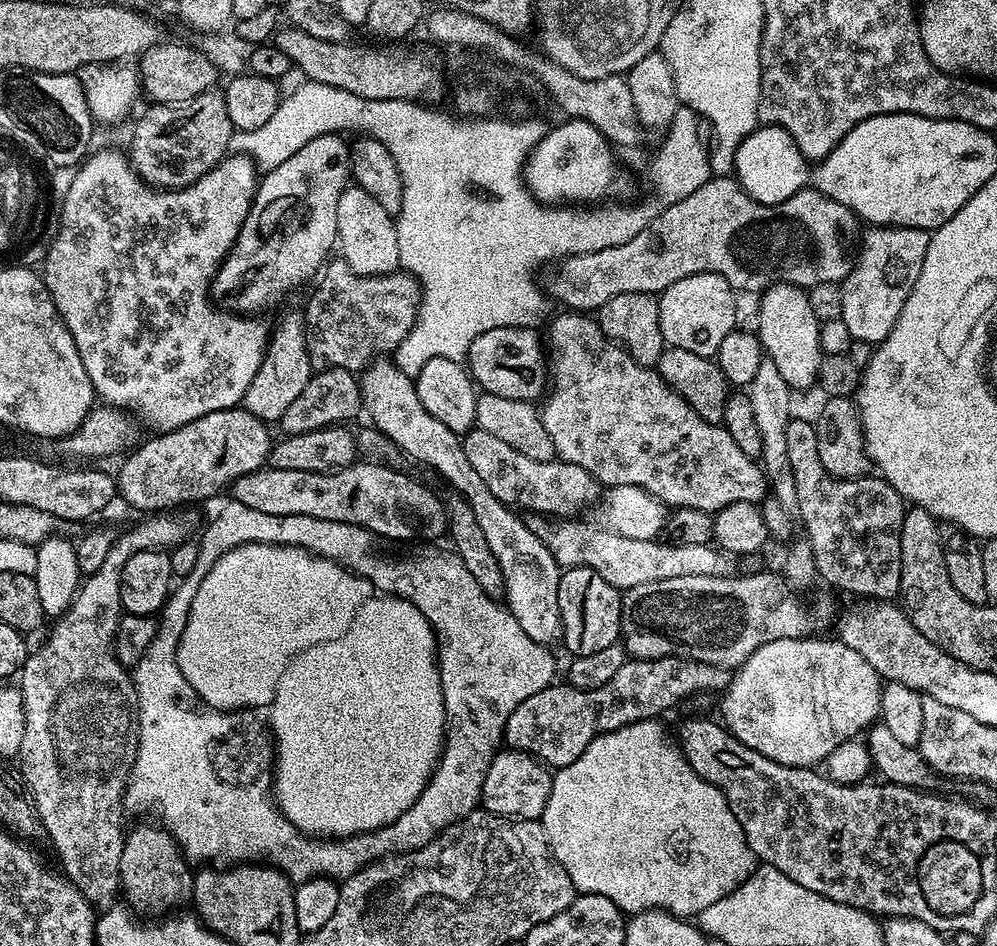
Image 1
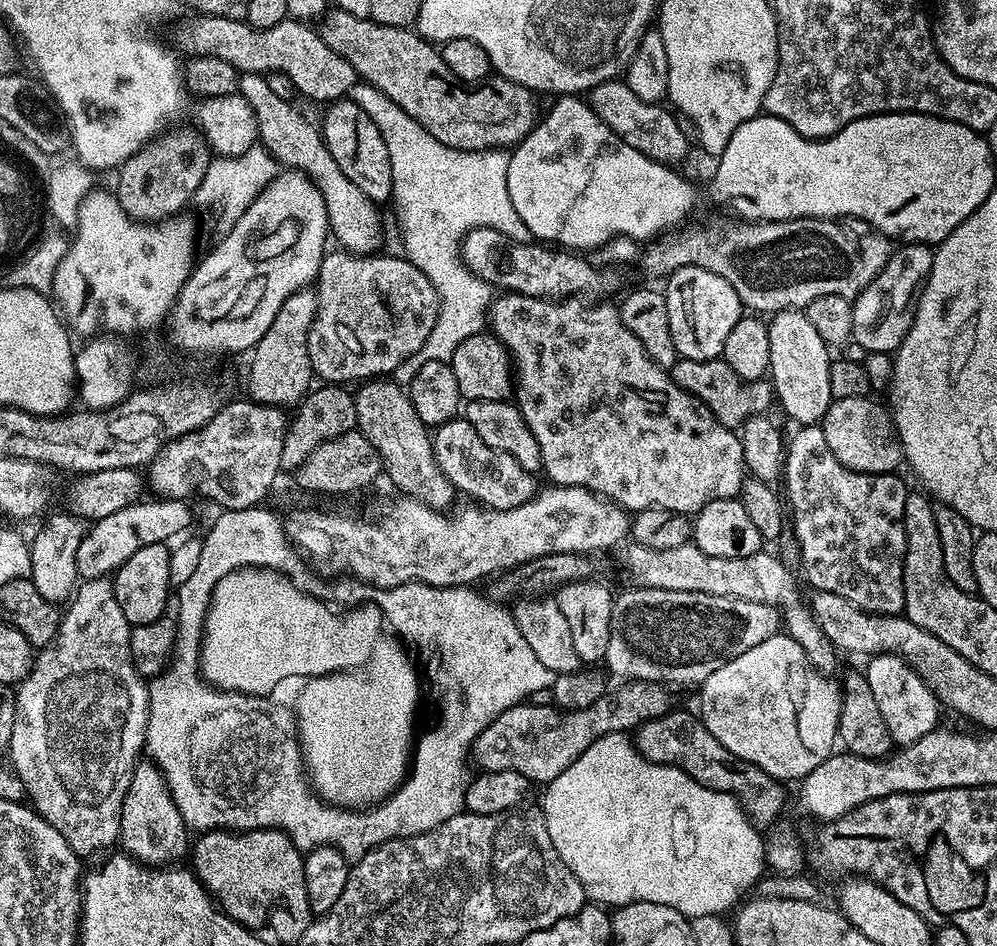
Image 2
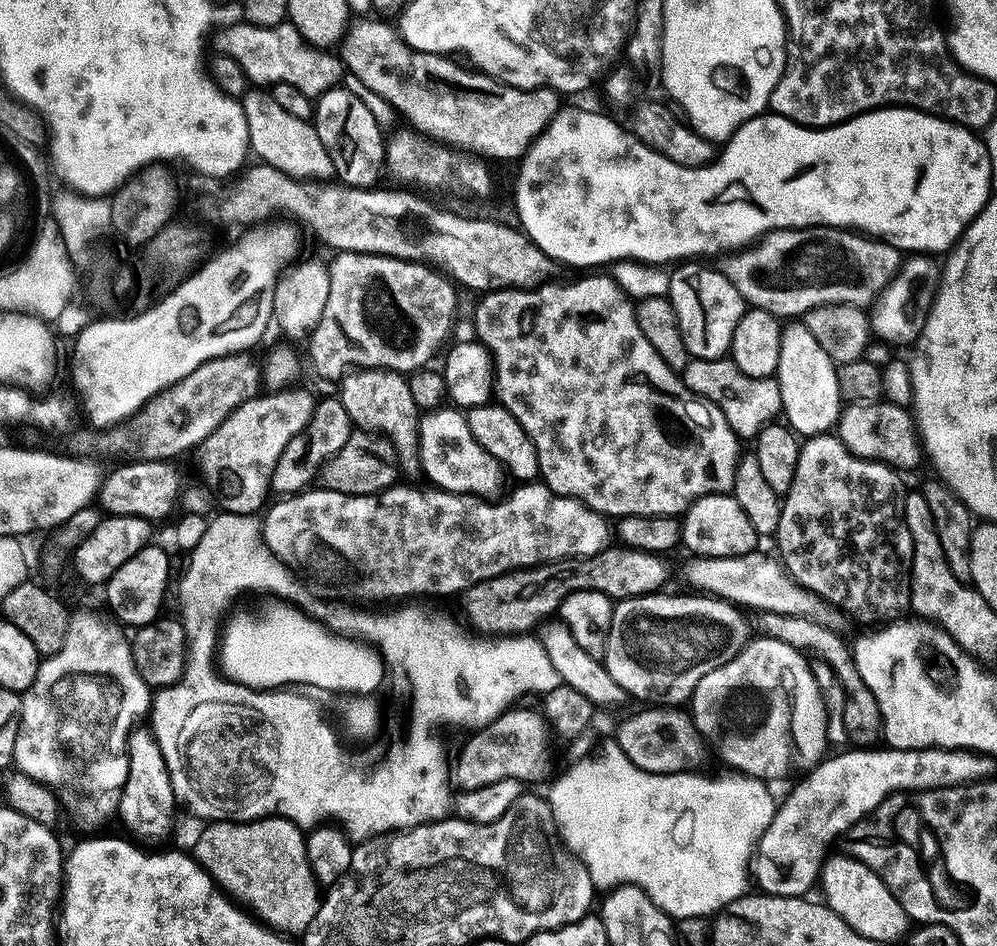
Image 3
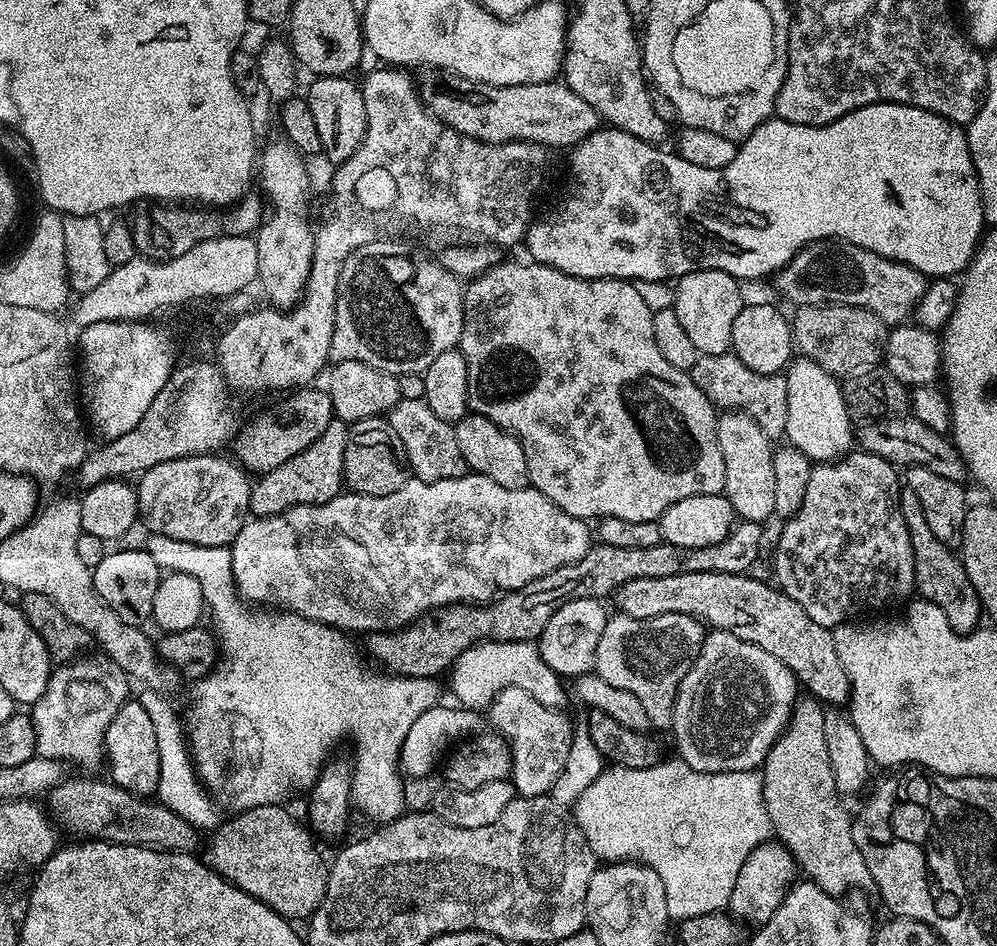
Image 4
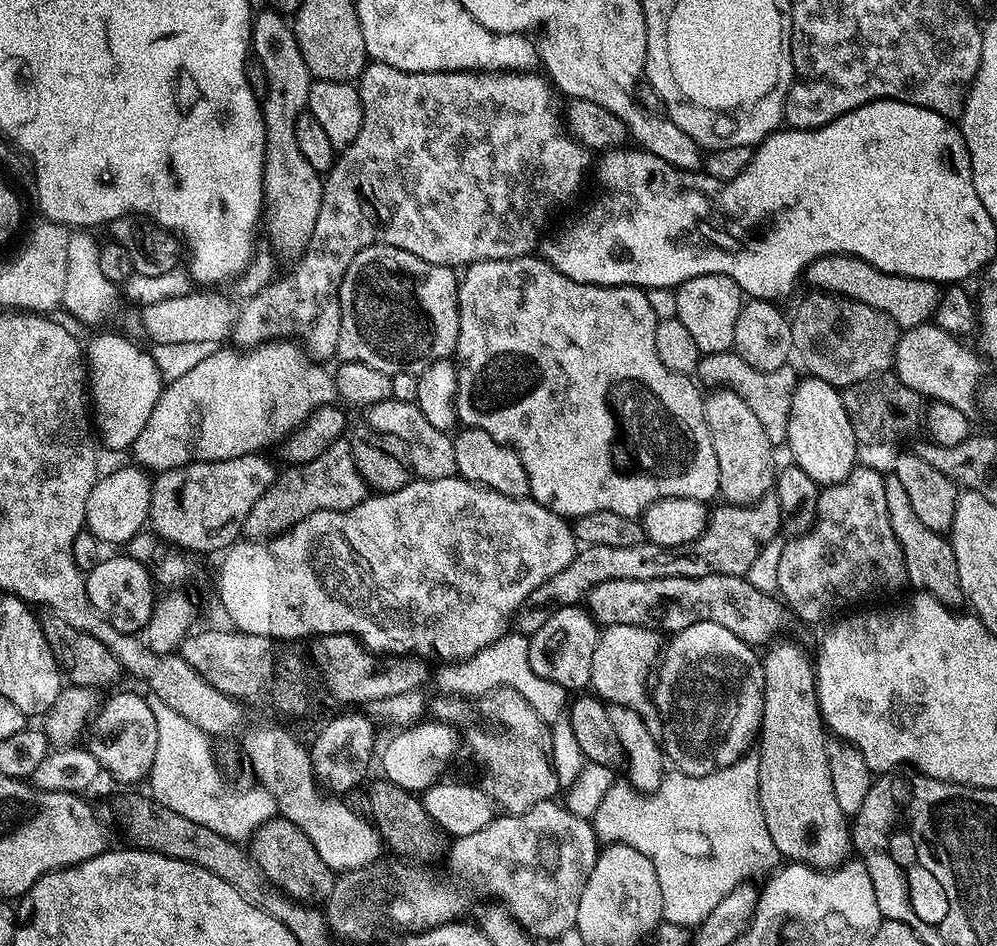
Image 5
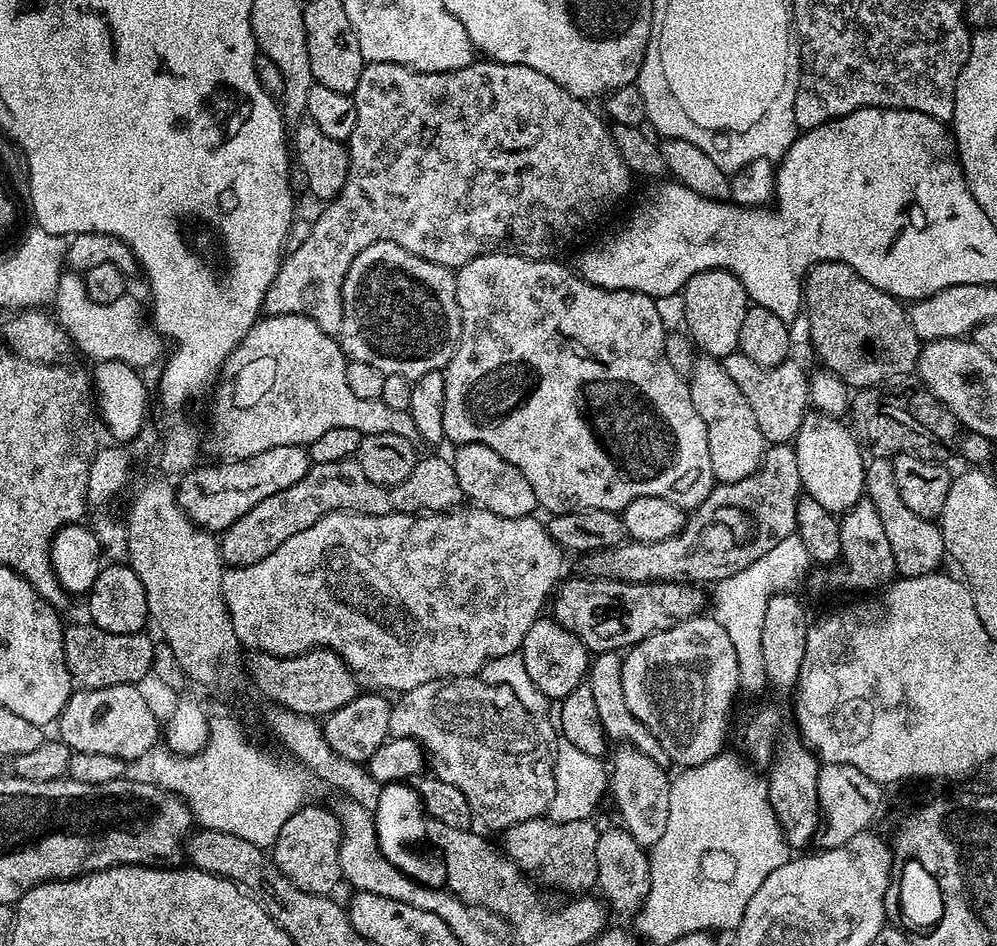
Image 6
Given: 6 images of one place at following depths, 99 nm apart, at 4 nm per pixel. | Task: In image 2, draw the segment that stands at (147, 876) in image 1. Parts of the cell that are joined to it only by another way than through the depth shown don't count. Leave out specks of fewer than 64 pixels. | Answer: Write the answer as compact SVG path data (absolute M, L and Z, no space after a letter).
M151 762L137 763L134 774L130 778L130 786L126 790L126 798L122 802L120 811L120 838L119 847L132 859L140 861L145 866L172 866L185 859L190 848L190 829L185 824L174 798L168 792L168 786L164 783L164 776L159 768Z

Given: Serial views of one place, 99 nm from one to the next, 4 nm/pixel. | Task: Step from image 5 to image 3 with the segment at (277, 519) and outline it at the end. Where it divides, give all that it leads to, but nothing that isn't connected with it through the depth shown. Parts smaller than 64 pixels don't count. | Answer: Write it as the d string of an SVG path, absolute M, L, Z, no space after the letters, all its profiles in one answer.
M335 395L328 396L325 400L321 399L303 432L299 432L288 443L286 450L282 450L282 458L278 458L278 466L274 466L271 491L277 497L287 498L311 489L312 479L315 476L317 479L321 475L324 464L330 458L334 458L334 454L342 450L342 446L346 446L346 438L350 438L353 430L350 414L346 414L346 408Z

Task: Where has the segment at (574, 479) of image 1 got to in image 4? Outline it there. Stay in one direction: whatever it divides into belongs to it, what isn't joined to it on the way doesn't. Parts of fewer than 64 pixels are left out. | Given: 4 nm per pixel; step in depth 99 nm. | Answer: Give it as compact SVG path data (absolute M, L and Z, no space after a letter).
M401 399L400 403L387 413L386 419L398 434L398 438L402 438L402 446L406 446L408 466L415 479L426 482L456 480L469 471L462 456L462 446L458 446L455 427L449 421L438 418L423 399Z

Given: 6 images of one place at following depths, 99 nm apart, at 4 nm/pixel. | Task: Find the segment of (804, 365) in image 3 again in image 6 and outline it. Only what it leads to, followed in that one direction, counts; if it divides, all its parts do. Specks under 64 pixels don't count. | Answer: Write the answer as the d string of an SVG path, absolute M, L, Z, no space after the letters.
M819 410L809 411L798 430L794 447L800 487L807 496L814 498L814 502L818 502L818 506L833 514L843 514L864 496L866 456L856 433L843 419L825 416Z

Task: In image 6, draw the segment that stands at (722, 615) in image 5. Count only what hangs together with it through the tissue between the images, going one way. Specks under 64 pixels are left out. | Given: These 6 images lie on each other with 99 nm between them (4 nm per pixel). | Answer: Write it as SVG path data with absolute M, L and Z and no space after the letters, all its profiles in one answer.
M583 574L565 579L550 600L550 616L588 647L589 653L620 652L662 630L670 630L705 611L699 587L687 582L627 584L625 580L597 580Z

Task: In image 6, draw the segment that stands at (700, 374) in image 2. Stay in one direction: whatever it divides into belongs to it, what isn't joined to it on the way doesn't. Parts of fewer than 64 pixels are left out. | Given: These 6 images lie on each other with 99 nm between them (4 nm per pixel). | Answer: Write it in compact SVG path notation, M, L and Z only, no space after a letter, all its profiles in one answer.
M738 350L731 352L722 360L726 374L730 374L730 378L734 378L738 390L742 390L746 402L750 402L750 410L754 410L754 418L758 422L758 430L762 430L765 441L769 445L795 441L804 417L810 411L809 373L804 372L803 366L795 364L794 360L789 358L778 366L767 368L758 366L758 362L746 358L746 354L742 354Z

